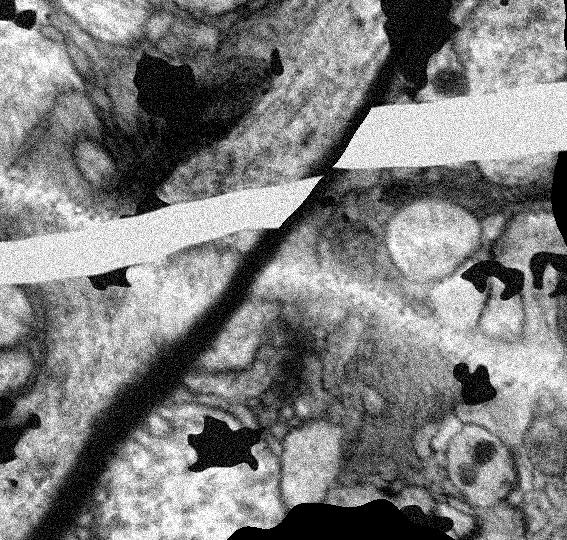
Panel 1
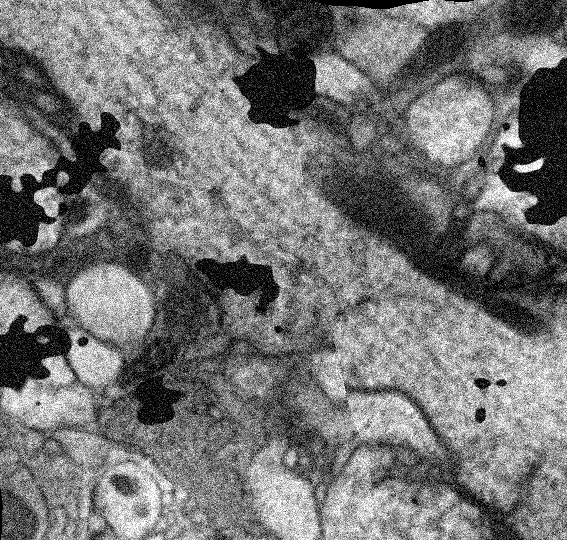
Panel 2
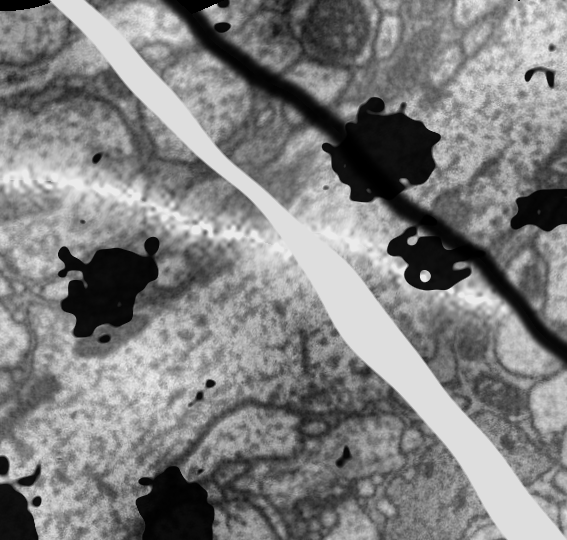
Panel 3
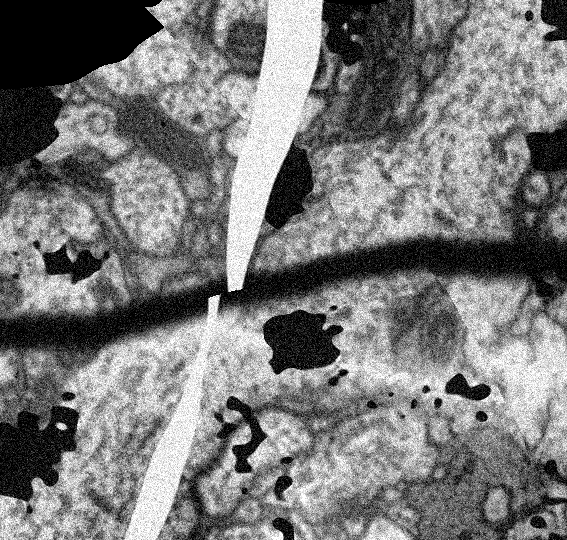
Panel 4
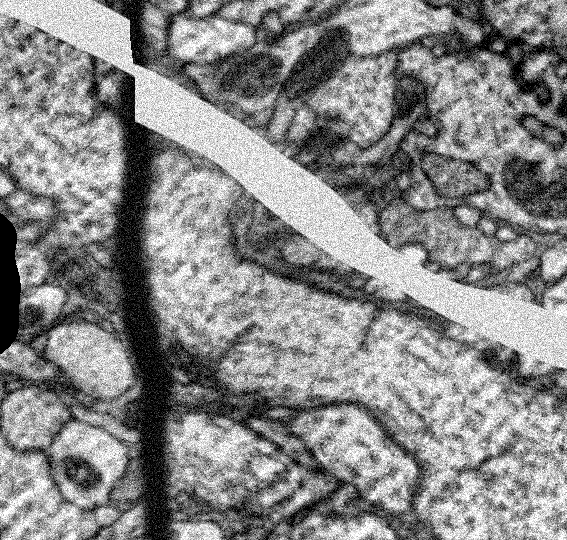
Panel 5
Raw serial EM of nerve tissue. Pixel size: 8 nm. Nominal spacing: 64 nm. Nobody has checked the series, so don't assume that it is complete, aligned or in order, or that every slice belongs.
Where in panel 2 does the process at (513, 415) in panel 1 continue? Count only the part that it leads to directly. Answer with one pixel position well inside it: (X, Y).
(87, 449)

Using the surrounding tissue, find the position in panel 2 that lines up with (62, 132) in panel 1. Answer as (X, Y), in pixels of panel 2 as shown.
(504, 238)

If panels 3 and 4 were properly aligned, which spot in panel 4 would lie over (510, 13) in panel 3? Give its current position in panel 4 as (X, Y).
(470, 12)

